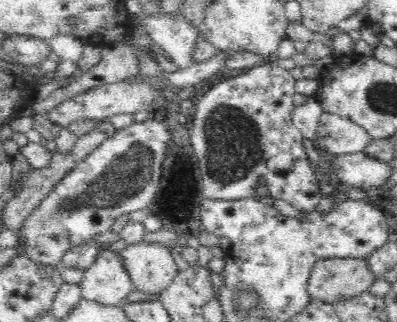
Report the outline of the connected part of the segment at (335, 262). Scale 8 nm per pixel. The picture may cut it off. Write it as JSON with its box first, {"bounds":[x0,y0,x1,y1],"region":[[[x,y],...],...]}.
{"bounds":[309,257,380,302],"region":[[[328,257],[311,269],[309,294],[336,302],[370,290],[380,278],[369,257]]]}

